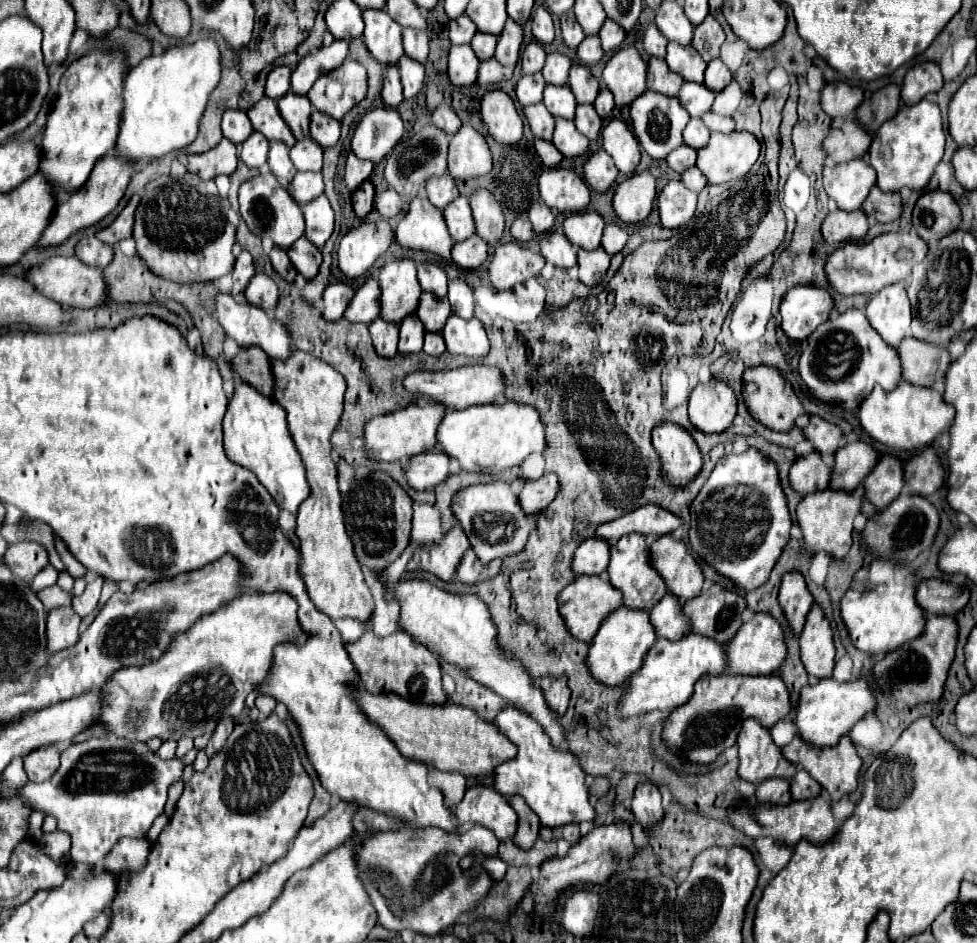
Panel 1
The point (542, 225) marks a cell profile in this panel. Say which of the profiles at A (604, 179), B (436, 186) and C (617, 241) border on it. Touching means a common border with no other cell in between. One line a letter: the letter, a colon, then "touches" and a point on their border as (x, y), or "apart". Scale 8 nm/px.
A: apart
B: apart
C: apart

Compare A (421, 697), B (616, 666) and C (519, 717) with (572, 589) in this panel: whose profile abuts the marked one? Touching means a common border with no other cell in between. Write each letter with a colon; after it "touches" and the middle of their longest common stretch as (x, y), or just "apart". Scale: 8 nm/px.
A: apart
B: touches (603, 620)
C: apart

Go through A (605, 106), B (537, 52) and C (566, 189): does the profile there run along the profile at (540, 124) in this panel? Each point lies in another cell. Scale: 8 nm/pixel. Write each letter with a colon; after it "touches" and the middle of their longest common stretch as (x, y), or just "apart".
A: apart
B: apart
C: apart

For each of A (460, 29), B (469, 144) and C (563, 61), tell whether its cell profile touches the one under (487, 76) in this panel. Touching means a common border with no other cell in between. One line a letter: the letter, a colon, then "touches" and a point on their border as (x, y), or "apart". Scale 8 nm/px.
A: apart
B: apart
C: apart

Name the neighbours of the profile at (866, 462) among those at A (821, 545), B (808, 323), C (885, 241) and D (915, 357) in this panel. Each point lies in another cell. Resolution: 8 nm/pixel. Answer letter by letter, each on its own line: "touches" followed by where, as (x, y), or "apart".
A: touches (840, 490)
B: apart
C: apart
D: apart

